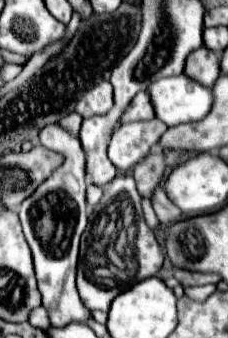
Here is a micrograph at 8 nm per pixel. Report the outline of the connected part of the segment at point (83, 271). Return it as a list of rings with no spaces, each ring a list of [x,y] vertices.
[[[119,175],[103,187],[103,197],[97,203],[93,217],[89,219],[81,237],[81,255],[77,267],[77,289],[81,301],[89,311],[109,311],[111,301],[119,293],[131,289],[147,277],[153,277],[161,265],[161,245],[145,223],[141,195],[135,189],[135,181],[131,177]]]

